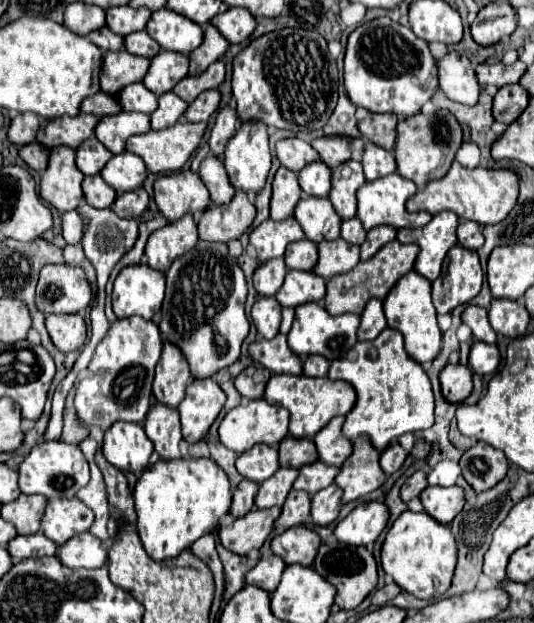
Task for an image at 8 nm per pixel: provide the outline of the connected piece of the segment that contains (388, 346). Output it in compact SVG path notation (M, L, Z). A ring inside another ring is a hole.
M386 328L376 340L356 342L348 354L332 360L328 370L330 380L344 380L356 390L356 404L346 414L344 436L354 440L362 434L370 436L372 446L382 452L390 442L406 432L426 430L434 424L434 394L422 366L404 350L404 340L398 330Z

